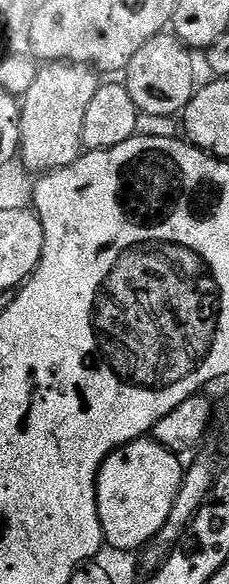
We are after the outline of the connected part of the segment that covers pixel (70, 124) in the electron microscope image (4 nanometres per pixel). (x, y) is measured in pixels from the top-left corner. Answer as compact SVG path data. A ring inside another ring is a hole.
M49 62L38 71L35 82L20 101L19 159L30 173L54 172L63 166L71 166L71 162L82 155L83 117L87 115L87 105L95 98L98 87L98 73L84 64Z

